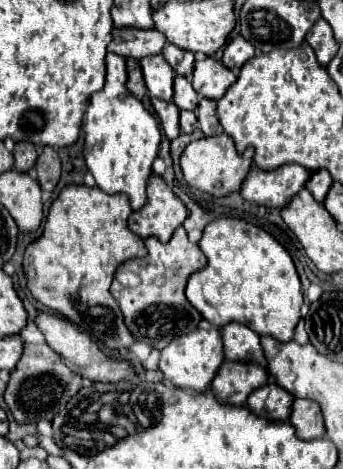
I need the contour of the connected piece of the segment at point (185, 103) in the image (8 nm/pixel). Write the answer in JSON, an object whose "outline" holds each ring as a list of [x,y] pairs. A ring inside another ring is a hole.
{"outline":[[[176,75],[174,79],[174,99],[172,101],[178,105],[178,109],[194,111],[198,107],[198,93],[194,91],[192,83],[182,75]]]}

